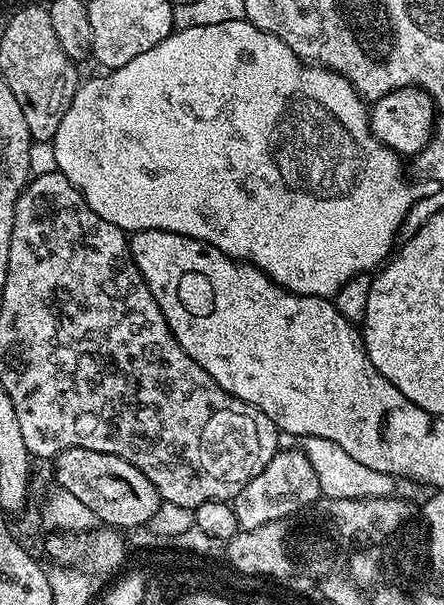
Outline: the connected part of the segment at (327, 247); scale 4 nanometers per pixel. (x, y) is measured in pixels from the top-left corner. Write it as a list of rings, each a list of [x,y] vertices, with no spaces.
[[[245,19],[233,21],[232,23],[215,23],[213,27],[179,29],[170,33],[168,39],[156,43],[156,47],[152,47],[152,51],[144,51],[144,55],[136,55],[136,59],[132,59],[132,63],[124,63],[124,67],[111,69],[101,75],[103,77],[94,77],[91,81],[83,80],[79,84],[68,111],[64,111],[64,119],[60,119],[60,131],[56,131],[52,142],[54,161],[58,164],[55,165],[57,172],[64,174],[80,190],[88,203],[88,207],[92,211],[96,211],[96,215],[100,215],[100,219],[108,219],[108,223],[116,223],[116,227],[127,231],[163,229],[164,231],[179,233],[180,235],[188,235],[192,239],[200,239],[204,243],[224,251],[224,255],[233,257],[236,261],[245,261],[248,265],[256,266],[260,271],[268,274],[277,285],[281,285],[289,293],[298,293],[301,297],[333,298],[334,293],[340,291],[340,287],[344,287],[344,283],[348,283],[348,279],[352,279],[357,273],[370,273],[377,270],[391,256],[392,250],[395,248],[394,236],[397,235],[398,228],[400,230],[403,228],[405,219],[410,213],[412,206],[414,206],[416,192],[414,193],[413,187],[406,182],[406,177],[402,174],[403,158],[395,150],[391,149],[389,145],[379,140],[372,132],[367,102],[362,94],[354,90],[354,84],[344,75],[340,75],[332,69],[302,61],[292,51],[292,47],[288,47],[288,43],[284,43],[276,35],[260,31],[260,27],[256,27],[251,21]]]

